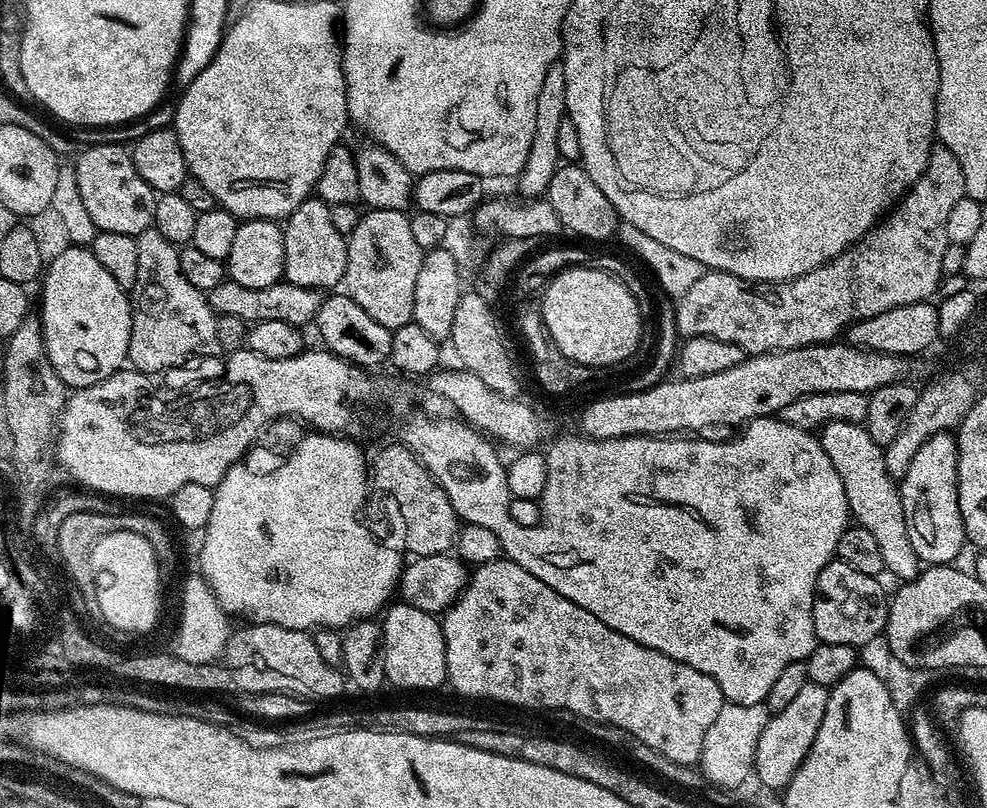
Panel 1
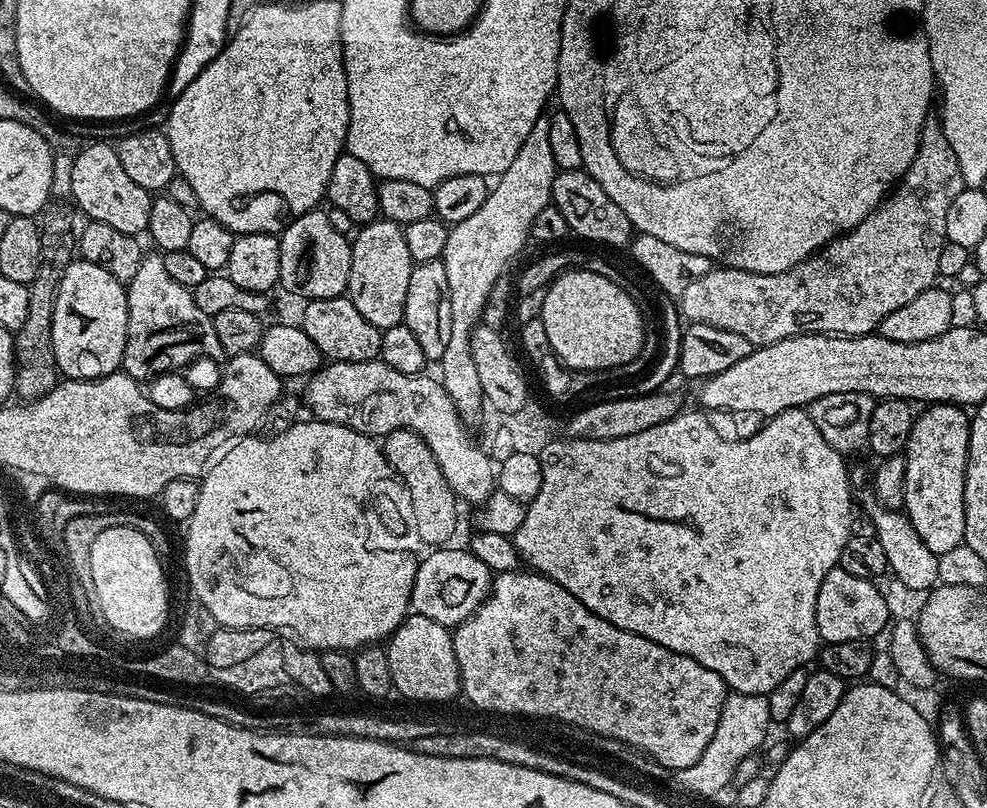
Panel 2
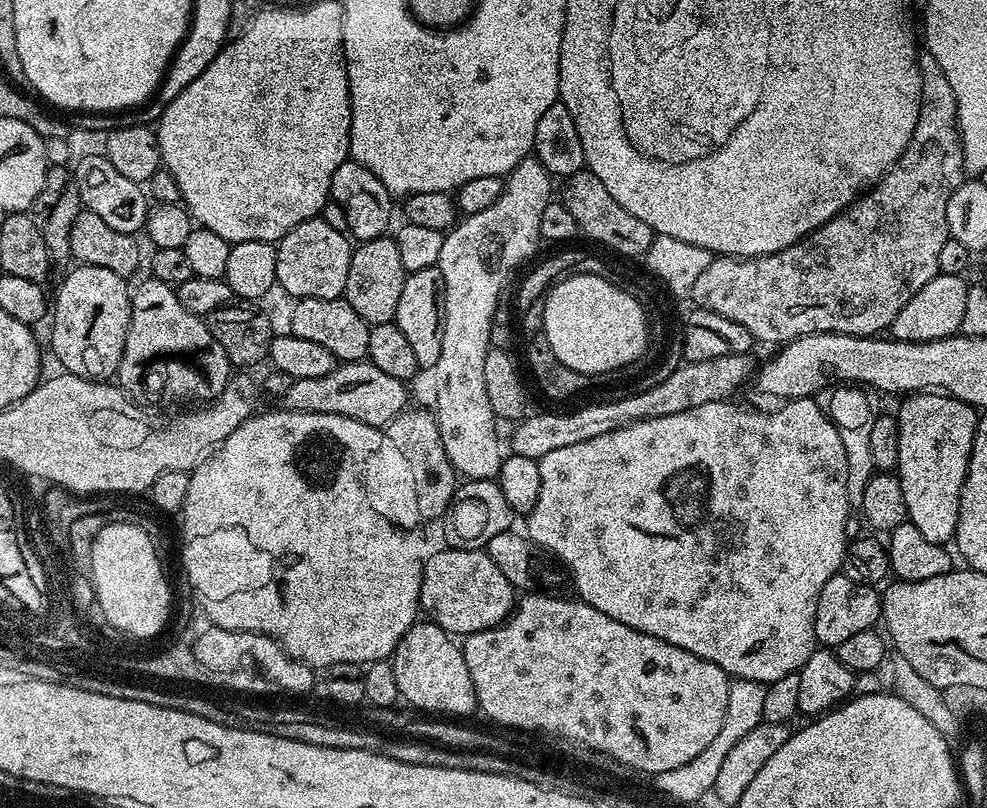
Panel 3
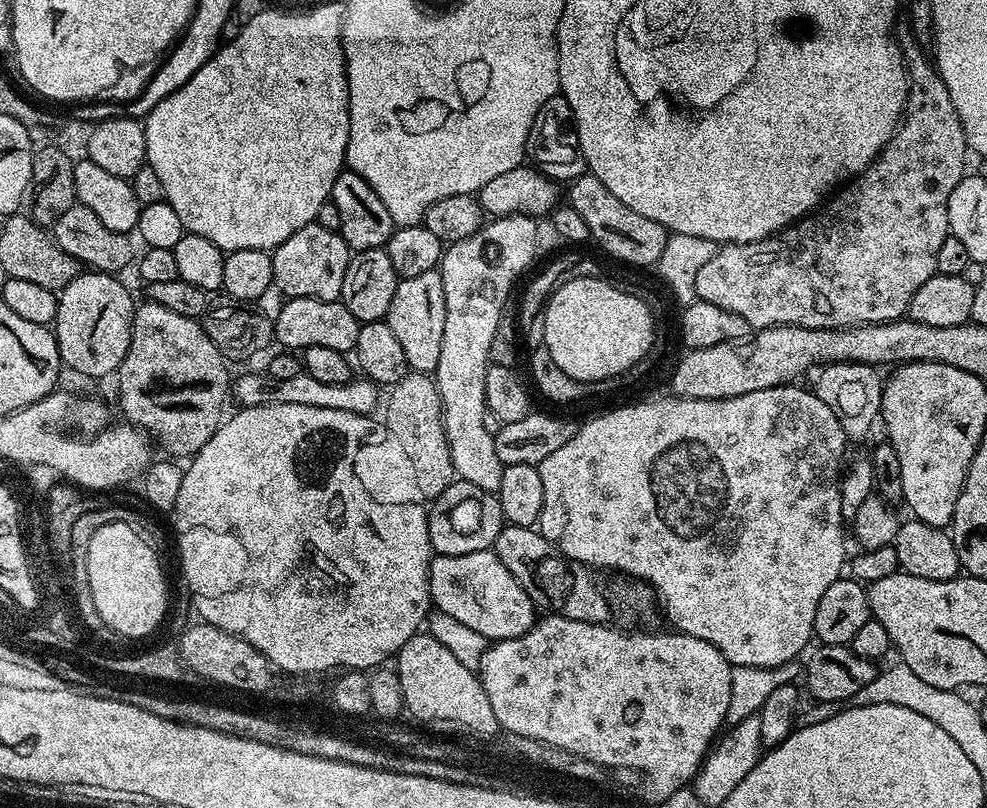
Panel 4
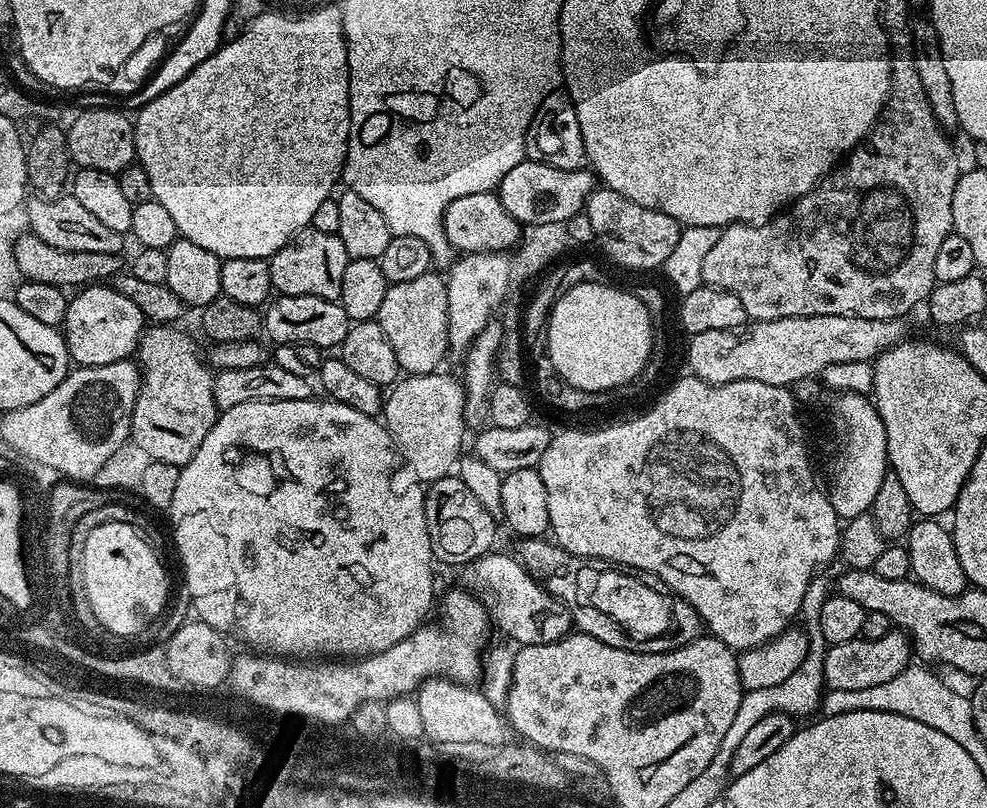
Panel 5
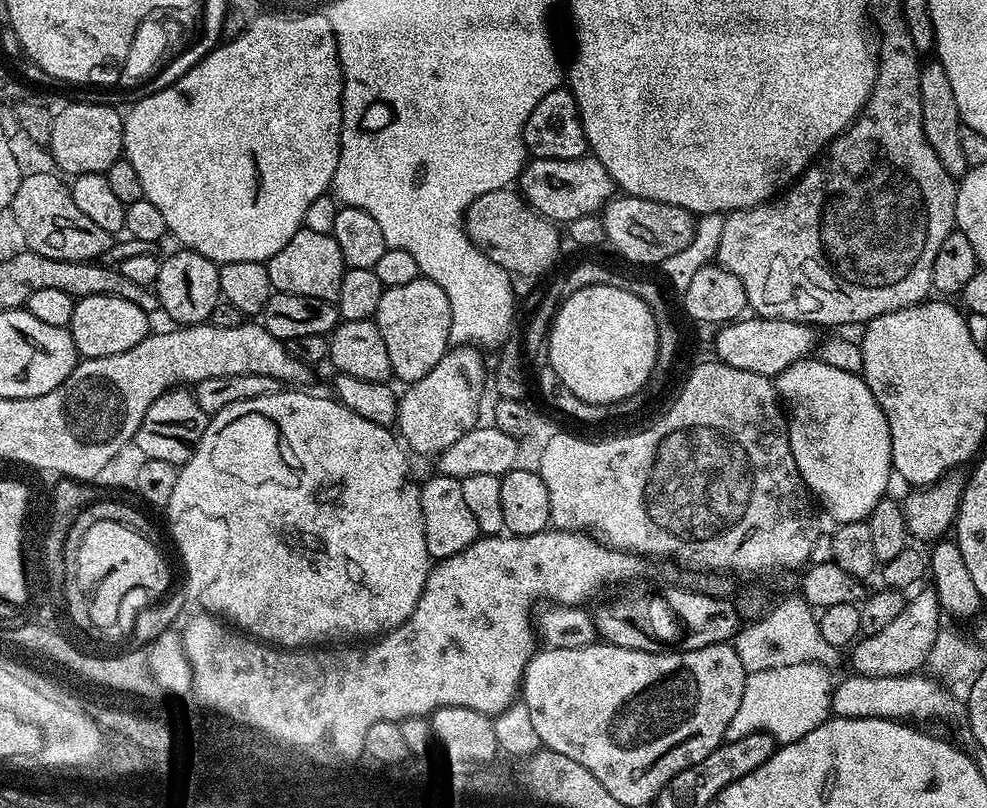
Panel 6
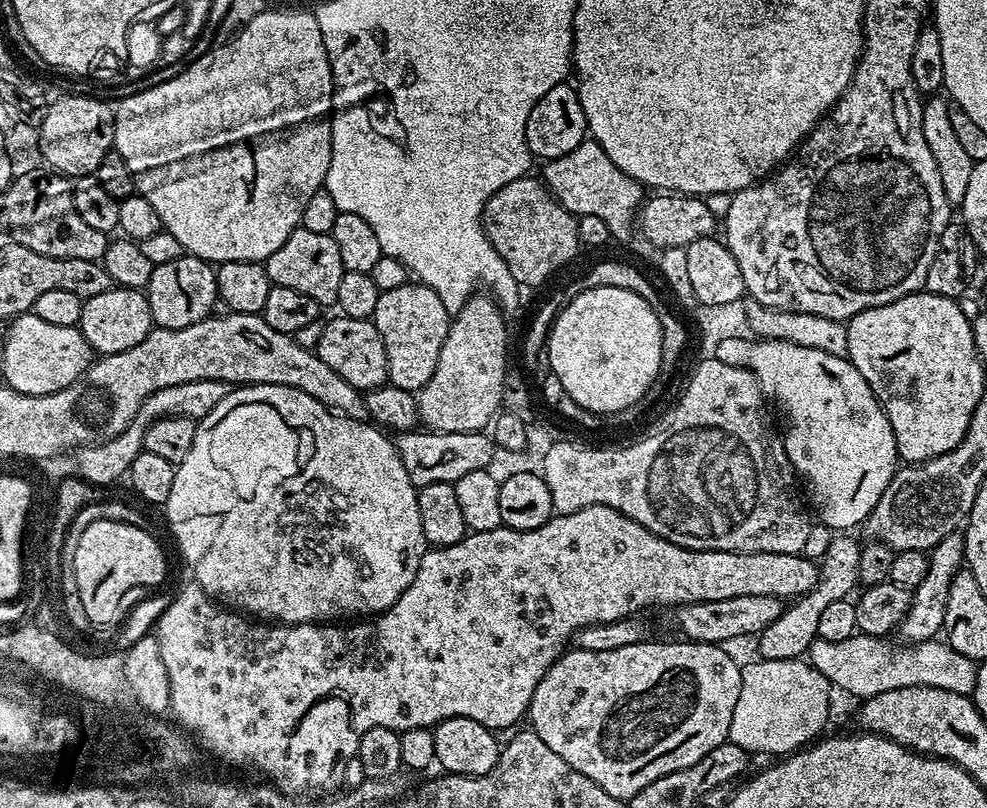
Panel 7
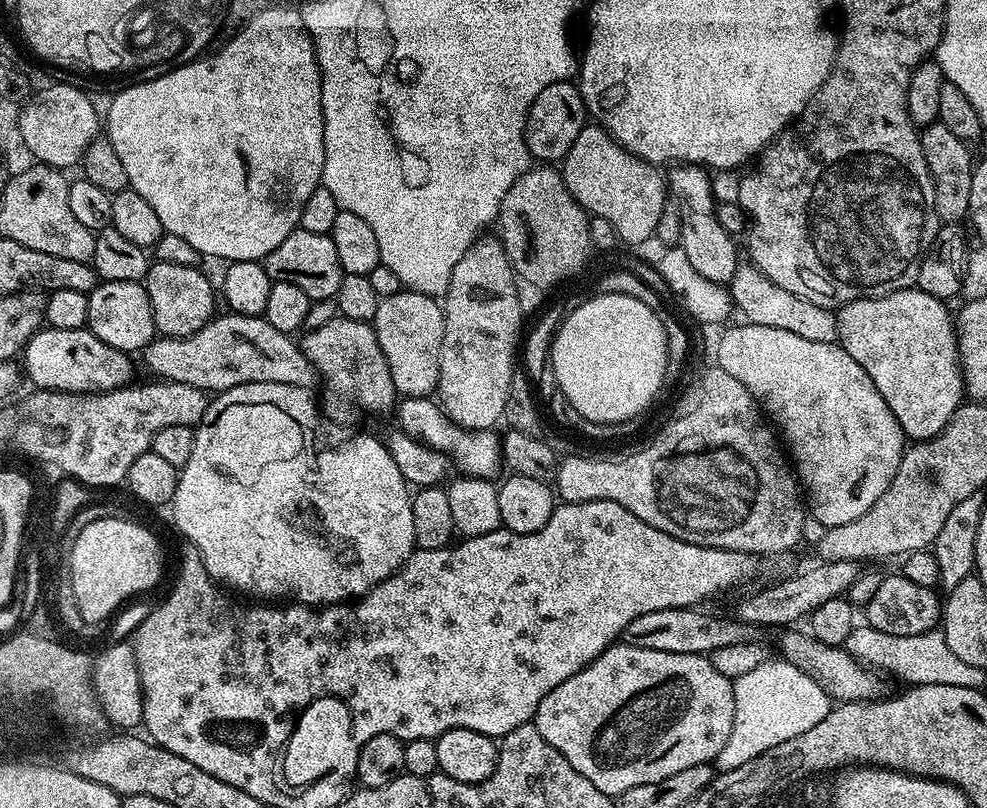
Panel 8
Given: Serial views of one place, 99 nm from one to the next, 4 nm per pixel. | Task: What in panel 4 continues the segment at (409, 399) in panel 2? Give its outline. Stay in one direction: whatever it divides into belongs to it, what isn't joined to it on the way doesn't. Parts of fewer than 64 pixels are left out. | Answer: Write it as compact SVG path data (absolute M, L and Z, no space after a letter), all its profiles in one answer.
M263 371L244 372L240 377L233 379L230 384L230 396L237 400L240 408L253 408L254 406L318 406L319 408L333 408L346 410L354 414L367 416L375 413L377 385L367 378L353 378L344 384L327 384L318 382L318 378L310 378L308 373L301 371L294 378L283 378L278 381L269 378Z

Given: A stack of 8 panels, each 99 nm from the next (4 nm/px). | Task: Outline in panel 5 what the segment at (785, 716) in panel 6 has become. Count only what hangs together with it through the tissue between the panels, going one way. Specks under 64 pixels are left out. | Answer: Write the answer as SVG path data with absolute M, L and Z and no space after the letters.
M812 630L807 633L809 641L808 657L802 662L794 674L776 686L769 686L766 689L754 689L745 691L742 702L738 706L738 714L734 714L734 722L730 725L730 730L726 730L726 738L722 738L722 746L718 750L718 754L714 758L714 762L710 762L708 772L714 774L719 768L727 769L732 762L734 750L738 750L738 746L742 743L742 738L746 738L746 734L750 734L750 729L761 718L766 718L766 714L771 712L786 712L793 718L804 716L807 712L812 712L821 707L821 697L826 691L824 682L824 653L826 645L824 643L824 635L818 630Z

